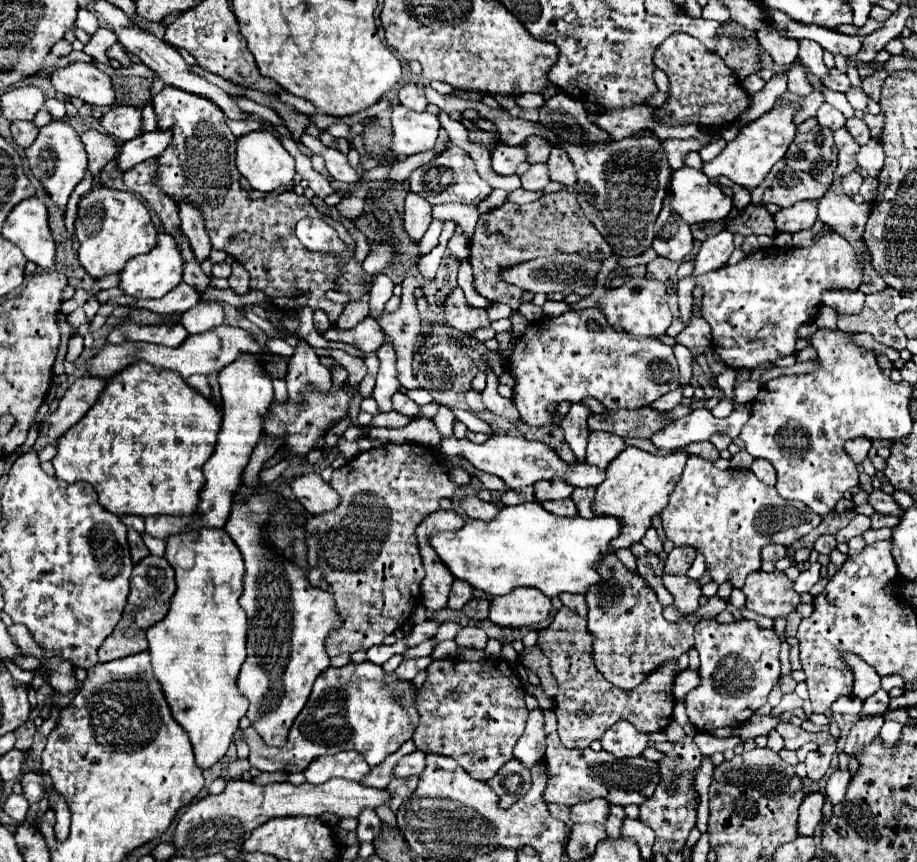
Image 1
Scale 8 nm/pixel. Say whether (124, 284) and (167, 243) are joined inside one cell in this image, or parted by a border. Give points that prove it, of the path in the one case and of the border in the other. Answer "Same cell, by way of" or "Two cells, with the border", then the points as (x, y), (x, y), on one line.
Same cell, by way of (157, 275)

